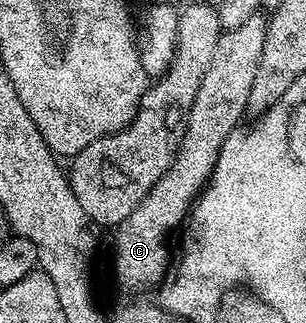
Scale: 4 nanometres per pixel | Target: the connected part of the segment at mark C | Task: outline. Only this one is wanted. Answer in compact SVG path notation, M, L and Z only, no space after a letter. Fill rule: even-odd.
M250 16L241 26L220 31L209 70L205 70L205 78L201 78L201 90L197 90L197 98L187 115L187 129L169 170L114 233L115 276L127 288L159 286L168 275L167 235L188 219L199 193L211 180L225 138L240 127L239 119L247 112L249 90L253 90L253 78L267 37L267 20L261 17Z

